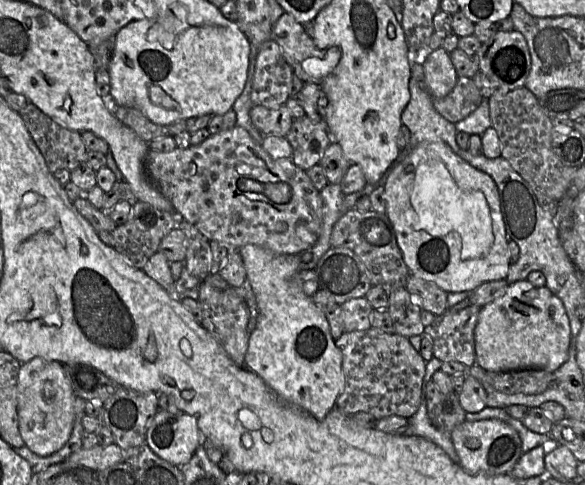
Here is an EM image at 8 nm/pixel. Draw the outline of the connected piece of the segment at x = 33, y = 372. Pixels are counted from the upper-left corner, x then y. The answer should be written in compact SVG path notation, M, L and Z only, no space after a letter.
M42 358L21 364L17 384L18 428L24 444L40 457L47 457L69 441L75 422L75 392L66 368L60 362Z

